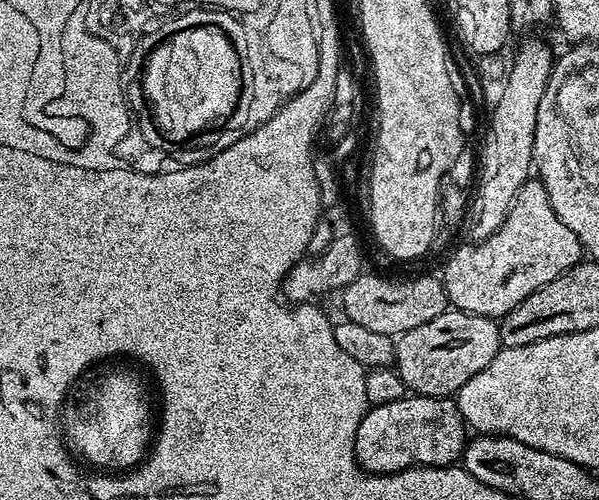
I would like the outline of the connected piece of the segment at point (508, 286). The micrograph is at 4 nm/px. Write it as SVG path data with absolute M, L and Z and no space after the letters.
M532 178L524 184L519 191L519 199L528 200L524 208L519 202L513 203L505 214L504 221L500 223L490 235L479 242L464 244L444 264L442 281L447 303L457 312L469 312L475 316L491 316L499 318L505 316L518 302L522 302L534 290L546 286L546 282L552 282L558 278L567 268L573 268L581 263L582 249L574 230L570 230L554 214L554 210L548 204L548 198L544 194L544 185L539 179Z

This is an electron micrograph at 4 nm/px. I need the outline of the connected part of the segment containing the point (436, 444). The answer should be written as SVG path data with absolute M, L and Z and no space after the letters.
M405 394L390 403L371 405L358 422L358 430L351 433L351 455L363 471L381 472L384 478L407 468L449 467L453 463L452 416L454 420L451 396Z

